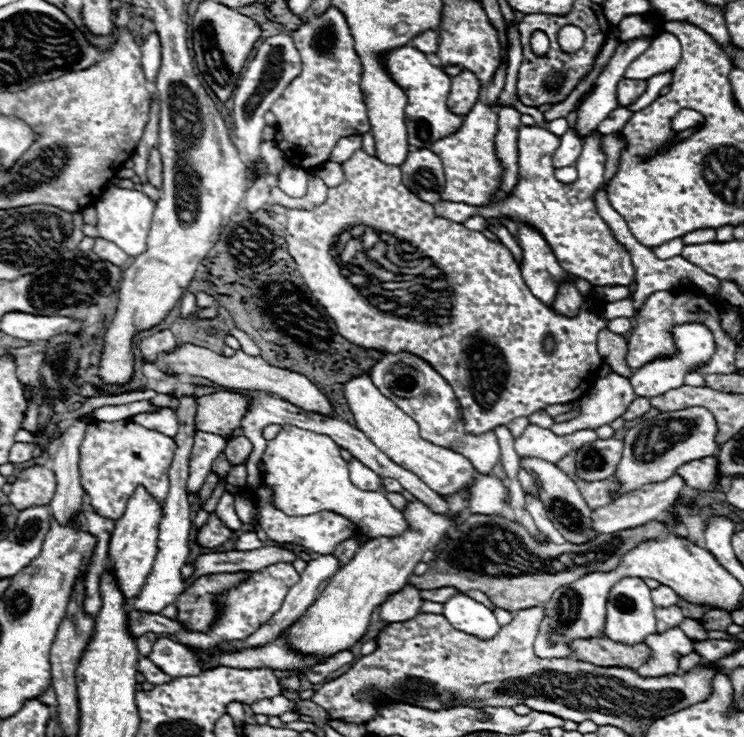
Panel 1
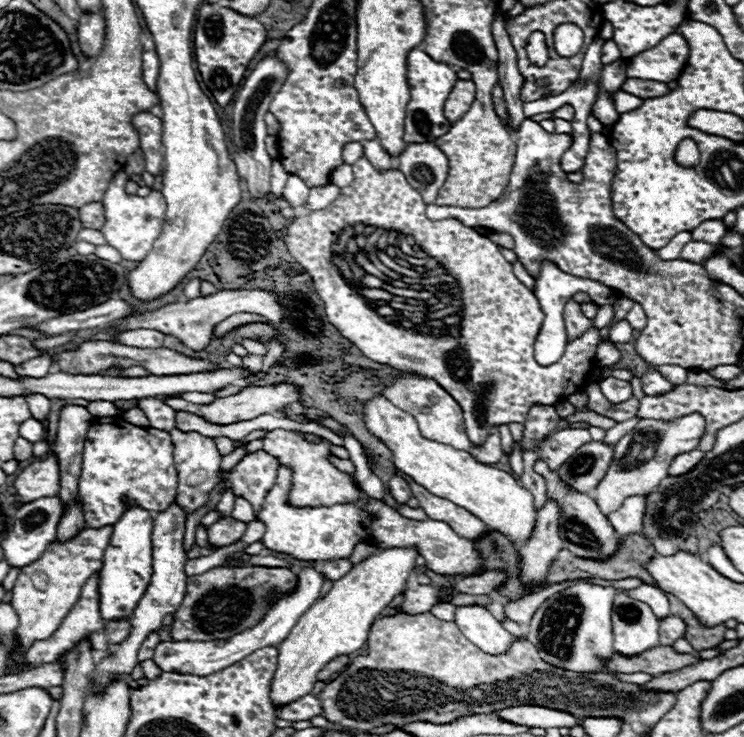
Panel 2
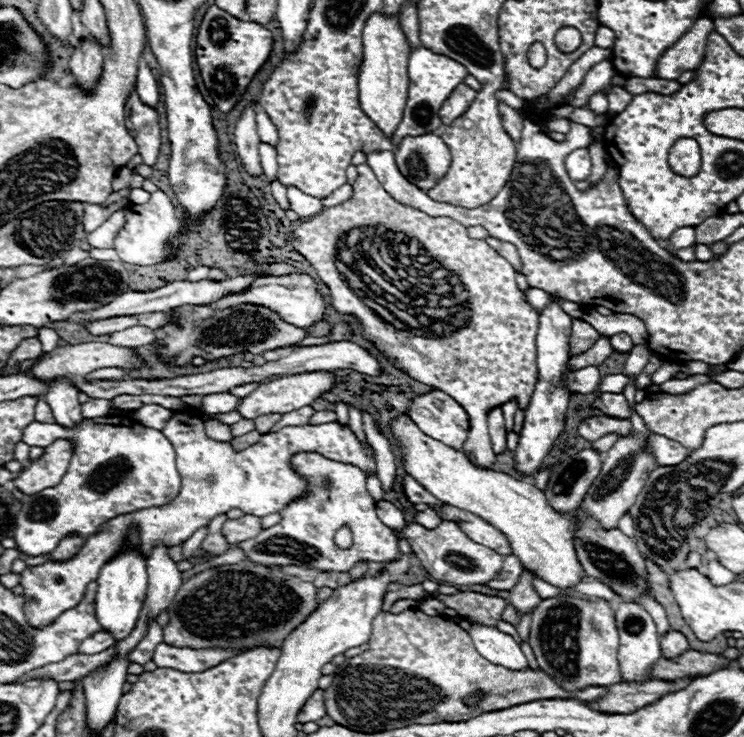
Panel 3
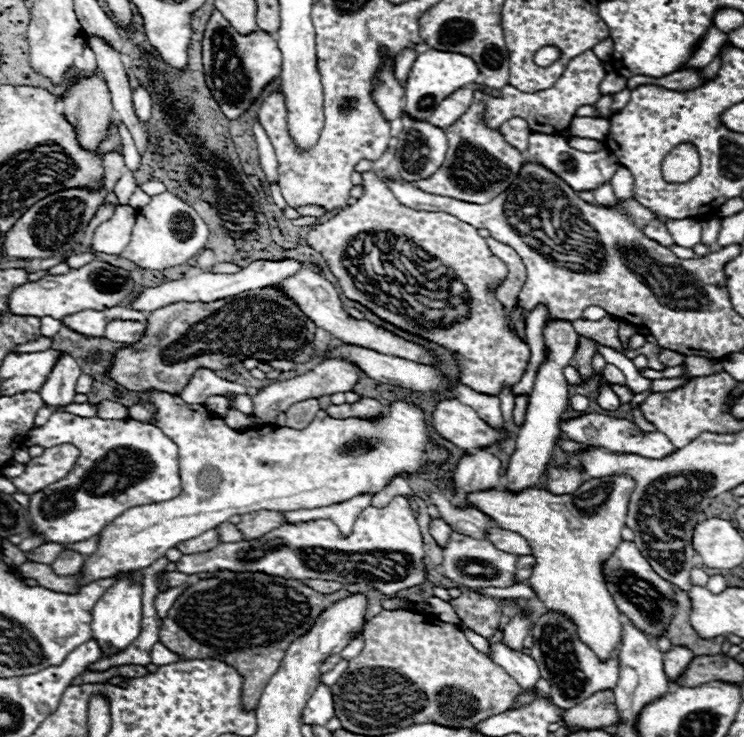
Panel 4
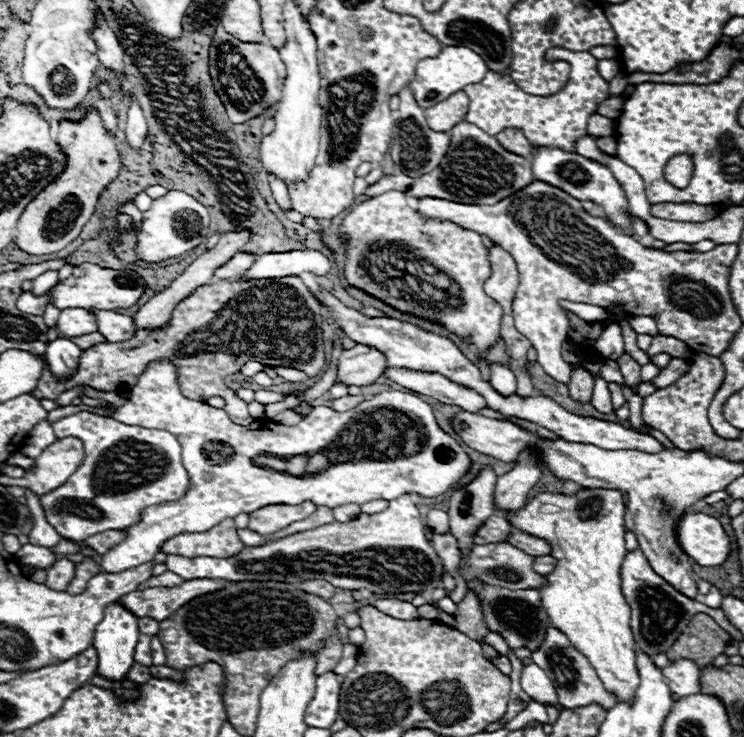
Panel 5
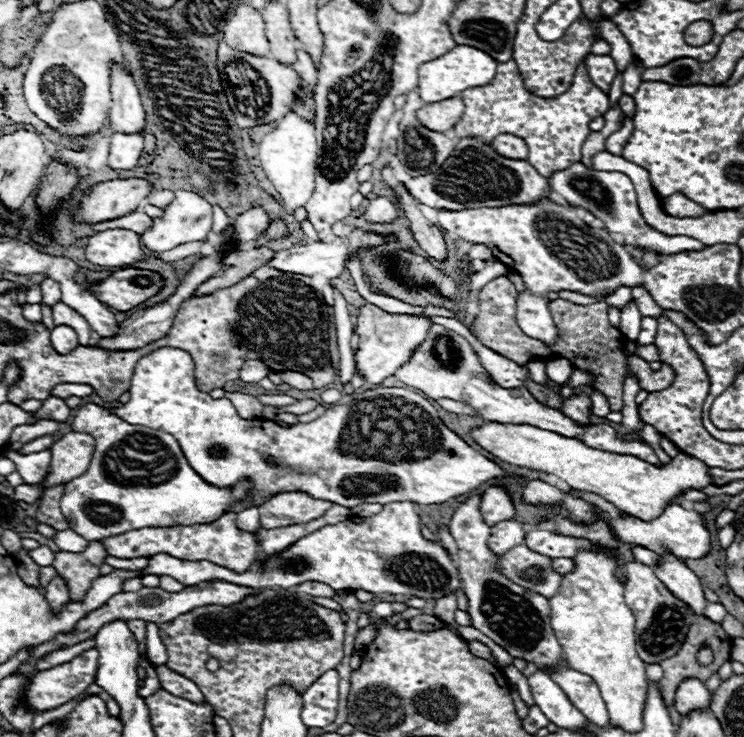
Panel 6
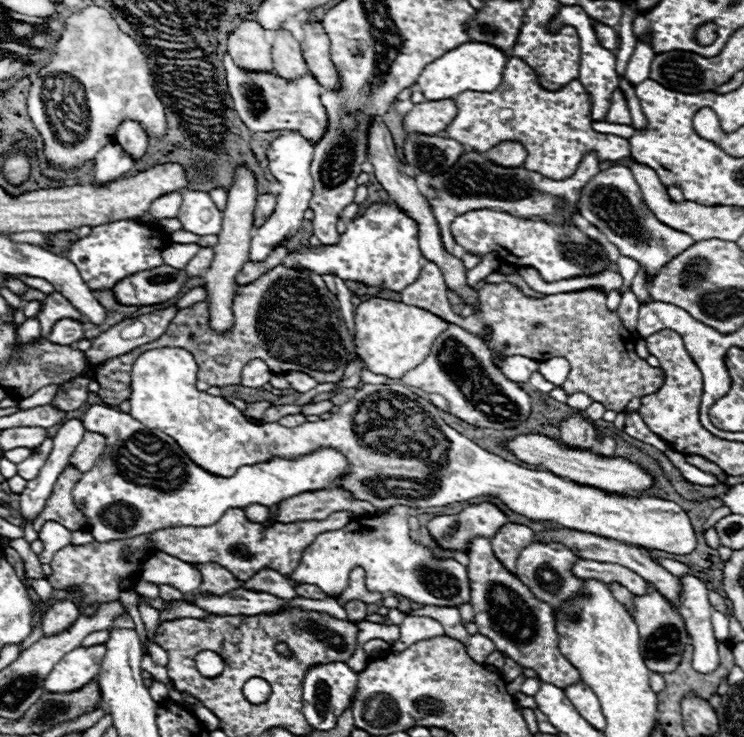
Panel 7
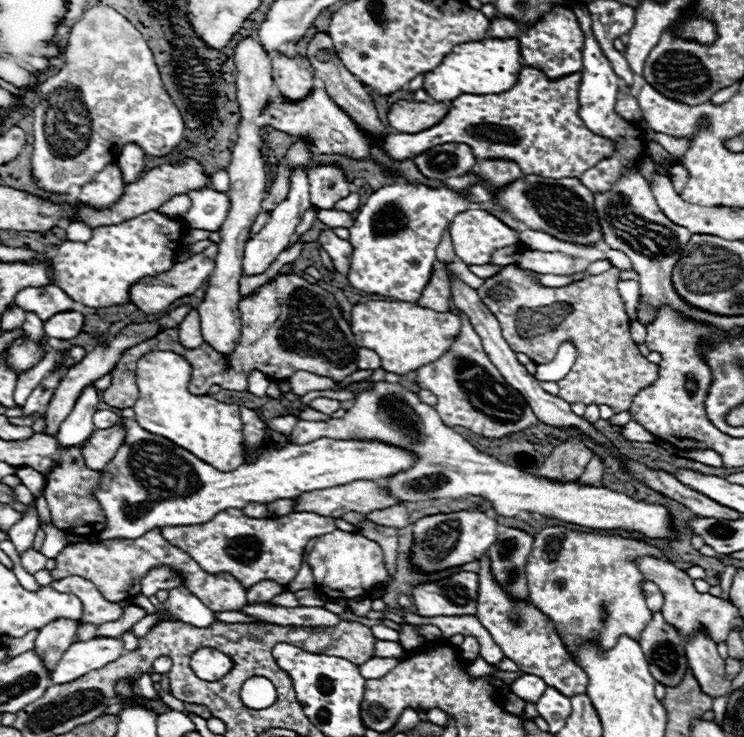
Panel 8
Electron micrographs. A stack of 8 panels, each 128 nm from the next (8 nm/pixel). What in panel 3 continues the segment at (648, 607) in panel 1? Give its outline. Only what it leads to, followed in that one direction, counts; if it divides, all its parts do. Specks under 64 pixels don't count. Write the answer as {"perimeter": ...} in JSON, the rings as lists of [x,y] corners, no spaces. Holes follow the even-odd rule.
{"perimeter":[[[620,602],[616,608],[616,628],[620,636],[620,646],[618,646],[618,662],[624,672],[624,680],[648,680],[652,678],[648,668],[662,656],[660,650],[660,640],[658,640],[658,630],[652,620],[652,616],[634,602]]]}

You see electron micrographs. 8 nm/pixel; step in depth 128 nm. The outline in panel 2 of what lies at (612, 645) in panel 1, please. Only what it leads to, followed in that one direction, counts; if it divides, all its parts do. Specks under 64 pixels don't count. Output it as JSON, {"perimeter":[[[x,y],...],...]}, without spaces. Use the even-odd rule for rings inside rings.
{"perimeter":[[[658,646],[642,652],[640,656],[620,656],[618,652],[612,654],[612,658],[604,660],[604,666],[612,672],[632,674],[632,672],[646,672],[652,676],[674,672],[676,668],[696,664],[696,656],[692,654],[678,654],[670,646]]]}

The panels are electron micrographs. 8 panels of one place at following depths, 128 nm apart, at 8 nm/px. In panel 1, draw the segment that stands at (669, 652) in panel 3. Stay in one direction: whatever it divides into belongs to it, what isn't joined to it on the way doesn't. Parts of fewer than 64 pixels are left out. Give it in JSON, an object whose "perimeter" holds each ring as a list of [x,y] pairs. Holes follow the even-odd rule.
{"perimeter":[[[668,606],[668,608],[656,608],[656,622],[658,622],[658,632],[664,632],[666,628],[680,626],[684,620],[684,614],[680,606]]]}

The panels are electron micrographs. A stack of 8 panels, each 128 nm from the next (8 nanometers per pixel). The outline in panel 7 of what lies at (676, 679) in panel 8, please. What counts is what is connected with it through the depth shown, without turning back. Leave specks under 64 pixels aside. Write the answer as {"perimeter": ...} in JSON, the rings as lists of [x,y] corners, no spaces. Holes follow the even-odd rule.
{"perimeter":[[[648,584],[648,592],[644,596],[634,598],[634,620],[638,624],[640,652],[646,666],[652,672],[660,672],[660,674],[674,672],[676,666],[680,664],[684,646],[688,644],[688,632],[678,608],[674,608],[652,584]]]}

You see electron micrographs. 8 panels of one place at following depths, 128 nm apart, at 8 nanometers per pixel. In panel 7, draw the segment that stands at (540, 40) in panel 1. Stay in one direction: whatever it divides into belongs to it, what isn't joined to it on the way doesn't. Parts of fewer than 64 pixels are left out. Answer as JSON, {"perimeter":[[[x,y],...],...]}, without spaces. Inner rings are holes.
{"perimeter":[[[510,56],[500,86],[494,92],[464,92],[456,96],[458,116],[448,126],[448,136],[460,144],[486,152],[500,140],[516,140],[528,150],[524,168],[540,172],[552,180],[570,178],[584,152],[594,150],[600,160],[622,160],[630,156],[626,138],[592,130],[592,102],[580,80],[572,80],[558,92],[540,88],[532,68],[520,58]]]}

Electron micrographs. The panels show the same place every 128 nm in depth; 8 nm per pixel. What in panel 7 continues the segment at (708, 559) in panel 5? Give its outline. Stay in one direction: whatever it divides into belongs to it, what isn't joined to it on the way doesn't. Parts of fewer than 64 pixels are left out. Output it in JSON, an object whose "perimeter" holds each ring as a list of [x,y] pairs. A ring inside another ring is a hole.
{"perimeter":[[[156,348],[144,352],[132,368],[132,394],[130,394],[130,416],[148,428],[160,428],[162,432],[168,432],[184,454],[198,464],[202,470],[230,478],[236,474],[238,468],[268,462],[272,458],[298,458],[304,454],[310,454],[320,448],[336,448],[340,450],[348,462],[350,472],[338,482],[344,490],[348,490],[356,500],[366,500],[374,508],[388,508],[396,504],[412,506],[412,508],[432,508],[432,506],[446,506],[454,502],[466,502],[470,498],[490,494],[498,496],[512,512],[522,514],[530,520],[556,520],[556,524],[596,534],[602,538],[612,538],[630,546],[650,548],[650,550],[662,550],[670,554],[690,554],[698,546],[696,532],[692,528],[692,522],[688,514],[670,500],[662,498],[618,498],[610,496],[602,490],[596,490],[592,486],[580,486],[570,480],[564,480],[560,476],[554,476],[546,470],[528,470],[522,466],[516,466],[512,462],[502,460],[496,454],[486,452],[454,428],[450,428],[442,416],[440,410],[430,404],[426,398],[420,398],[418,394],[410,392],[402,384],[378,384],[378,386],[364,386],[358,390],[346,404],[338,406],[338,412],[332,414],[326,420],[318,422],[304,422],[296,428],[280,426],[278,422],[266,422],[262,426],[252,424],[246,420],[246,416],[228,400],[220,396],[210,396],[208,392],[202,392],[196,388],[196,372],[198,364],[194,356],[184,348]]]}

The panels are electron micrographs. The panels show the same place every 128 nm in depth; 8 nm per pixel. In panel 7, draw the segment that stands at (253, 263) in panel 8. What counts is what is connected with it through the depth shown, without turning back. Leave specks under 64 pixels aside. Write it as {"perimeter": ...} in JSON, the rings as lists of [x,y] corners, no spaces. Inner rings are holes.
{"perimeter":[[[286,130],[284,134],[280,134],[268,144],[266,148],[268,170],[280,182],[282,190],[278,194],[278,202],[276,202],[272,216],[264,222],[264,226],[256,228],[252,234],[250,260],[264,260],[276,246],[280,246],[282,242],[286,242],[298,232],[304,210],[308,210],[308,202],[312,198],[312,188],[314,188],[314,180],[310,174],[312,156],[314,156],[314,146],[304,136],[300,136],[296,130]]]}

